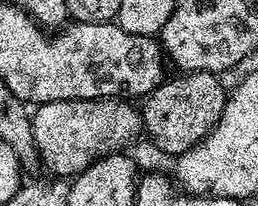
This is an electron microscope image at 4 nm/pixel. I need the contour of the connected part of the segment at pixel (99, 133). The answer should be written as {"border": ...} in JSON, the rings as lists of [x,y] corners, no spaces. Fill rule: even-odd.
{"border":[[[74,98],[41,102],[31,114],[31,131],[35,152],[40,163],[52,170],[52,175],[67,180],[79,175],[105,154],[113,154],[127,148],[143,130],[140,111],[127,100],[114,98]]]}

